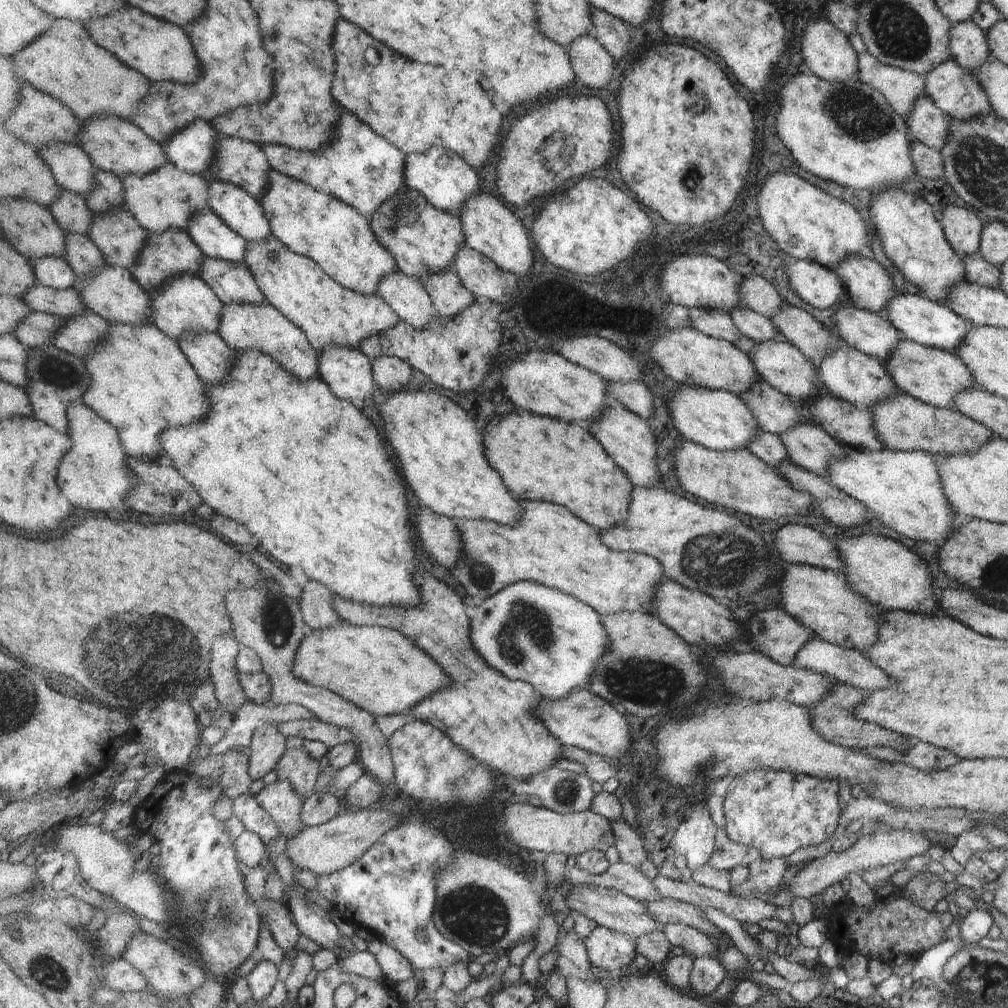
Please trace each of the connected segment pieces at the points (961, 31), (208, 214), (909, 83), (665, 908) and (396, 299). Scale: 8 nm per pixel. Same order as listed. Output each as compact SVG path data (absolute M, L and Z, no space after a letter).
M969 19L953 23L948 28L948 51L951 58L964 71L969 72L989 59L985 39L985 32Z
M213 209L198 211L191 218L188 233L201 247L205 256L245 263L248 240L229 228Z
M869 53L857 54L858 80L874 88L887 104L901 116L913 106L913 100L924 94L921 75L878 63Z
M677 899L641 902L643 905L648 904L648 912L661 923L687 924L709 937L719 935L718 928L695 905Z
M401 270L383 278L378 295L393 307L401 321L415 328L424 329L439 316L439 311L420 280Z

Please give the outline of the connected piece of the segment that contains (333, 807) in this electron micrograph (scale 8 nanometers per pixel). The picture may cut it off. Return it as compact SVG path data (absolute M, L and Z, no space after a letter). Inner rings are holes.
M315 793L307 797L302 810L303 822L308 827L321 826L339 816L341 806L331 793Z

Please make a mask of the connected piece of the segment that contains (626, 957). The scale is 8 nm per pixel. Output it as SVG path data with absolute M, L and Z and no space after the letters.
M595 926L585 941L591 962L607 972L629 966L638 953L638 939L607 927Z

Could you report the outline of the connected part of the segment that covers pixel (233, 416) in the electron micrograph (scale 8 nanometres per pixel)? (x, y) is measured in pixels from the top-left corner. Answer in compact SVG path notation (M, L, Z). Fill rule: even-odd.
M261 349L235 351L234 363L228 370L225 380L221 384L209 386L209 416L205 416L205 420L199 420L197 424L191 424L191 426L171 427L169 430L164 430L160 441L166 461L179 470L179 474L183 474L183 478L189 480L189 484L195 486L195 490L199 492L204 502L216 513L229 516L233 520L237 518L241 524L245 524L261 540L265 550L269 550L269 554L281 564L289 568L293 566L303 568L311 580L323 582L329 590L333 590L335 594L341 594L341 598L349 598L349 600L357 600L357 602L378 607L387 605L416 607L421 602L420 585L416 584L417 575L415 575L419 560L411 544L413 540L411 506L407 502L407 490L405 490L403 478L397 472L397 466L391 458L391 448L387 448L375 424L365 414L361 414L359 408L355 408L351 402L339 400L320 376L315 375L313 379L301 382Z

